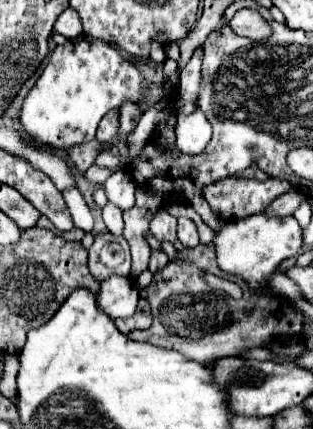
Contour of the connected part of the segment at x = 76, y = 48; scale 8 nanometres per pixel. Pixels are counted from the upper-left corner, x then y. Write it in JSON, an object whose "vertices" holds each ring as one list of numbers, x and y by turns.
{"vertices":[[81,34,53,50,49,64,23,100,19,124,37,146,65,150,73,144,93,140,101,118,109,110,119,108,125,100,139,100,137,66,125,60,107,42]]}

